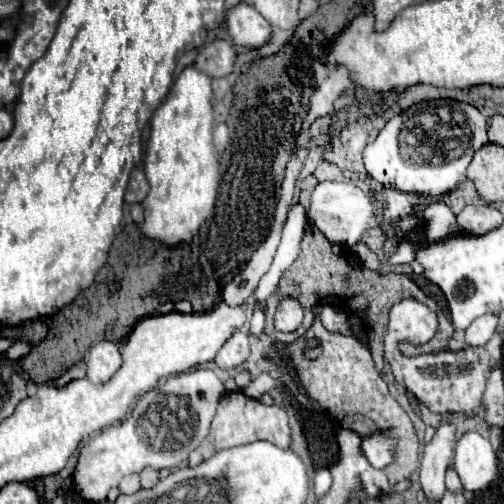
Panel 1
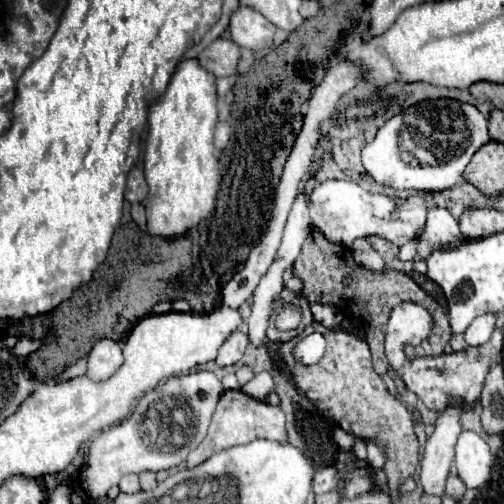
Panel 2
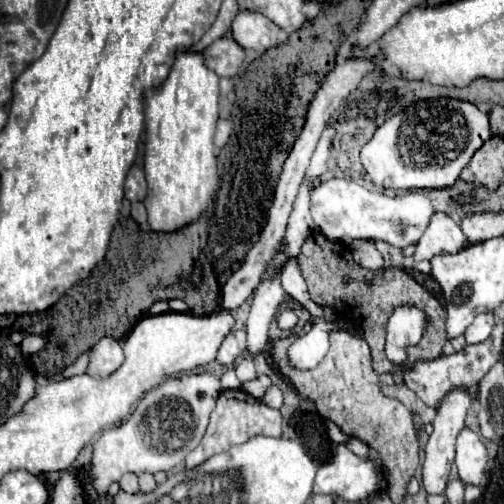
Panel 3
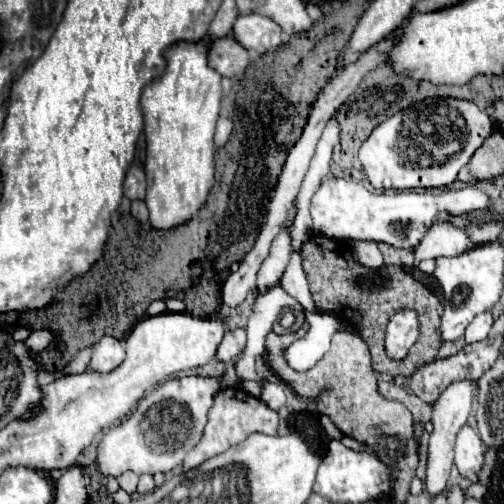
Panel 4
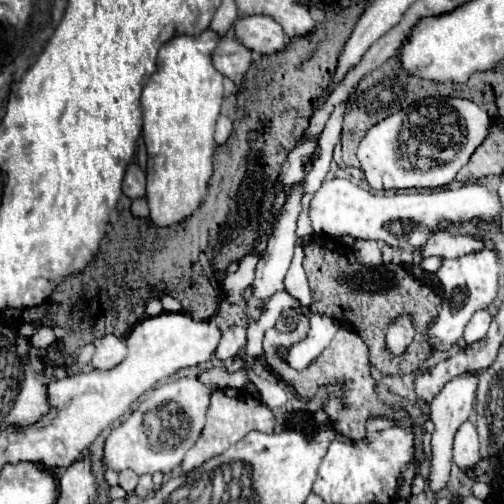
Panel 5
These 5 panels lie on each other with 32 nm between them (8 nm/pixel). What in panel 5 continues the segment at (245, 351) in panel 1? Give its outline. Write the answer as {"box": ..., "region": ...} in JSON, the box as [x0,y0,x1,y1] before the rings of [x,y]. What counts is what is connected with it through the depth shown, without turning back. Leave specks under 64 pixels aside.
{"box":[216,326,246,362],"region":[[[242,326],[226,328],[216,348],[216,358],[220,358],[222,362],[232,362],[244,344],[246,344],[246,328]]]}

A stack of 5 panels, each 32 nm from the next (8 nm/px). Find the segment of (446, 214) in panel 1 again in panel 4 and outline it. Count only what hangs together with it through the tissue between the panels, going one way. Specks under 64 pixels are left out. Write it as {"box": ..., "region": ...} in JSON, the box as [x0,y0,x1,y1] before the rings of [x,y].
{"box":[414,220,476,262],"region":[[[434,220],[434,224],[428,228],[422,242],[414,250],[414,258],[420,262],[438,256],[458,256],[460,252],[466,252],[474,246],[476,244],[470,242],[470,238],[450,220]]]}

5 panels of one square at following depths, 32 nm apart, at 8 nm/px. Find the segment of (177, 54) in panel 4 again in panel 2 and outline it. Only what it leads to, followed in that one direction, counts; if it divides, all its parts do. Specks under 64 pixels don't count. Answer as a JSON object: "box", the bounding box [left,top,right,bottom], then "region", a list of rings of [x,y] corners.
{"box":[144,60,220,240],"region":[[[198,60],[182,62],[172,76],[164,96],[150,106],[148,140],[144,152],[144,174],[150,186],[146,200],[146,232],[176,240],[186,236],[214,210],[220,184],[216,148],[212,142],[216,126],[214,76],[200,68]]]}

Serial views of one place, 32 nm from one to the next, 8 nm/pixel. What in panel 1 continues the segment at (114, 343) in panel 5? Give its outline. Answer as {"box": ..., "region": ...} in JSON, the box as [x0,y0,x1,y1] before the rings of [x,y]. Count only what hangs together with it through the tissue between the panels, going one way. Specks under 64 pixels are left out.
{"box":[86,342,122,384],"region":[[[96,342],[86,356],[86,376],[94,384],[106,384],[120,368],[122,358],[114,342]]]}

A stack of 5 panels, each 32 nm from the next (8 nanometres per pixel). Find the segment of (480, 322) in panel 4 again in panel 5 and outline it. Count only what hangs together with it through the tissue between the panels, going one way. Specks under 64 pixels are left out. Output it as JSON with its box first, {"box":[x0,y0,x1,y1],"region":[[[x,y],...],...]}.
{"box":[464,310,492,344],"region":[[[488,310],[476,312],[476,314],[472,316],[472,320],[468,322],[466,330],[464,330],[464,340],[466,340],[468,344],[482,340],[482,338],[486,336],[488,328],[490,328],[490,322],[492,322],[492,316],[490,316]]]}

